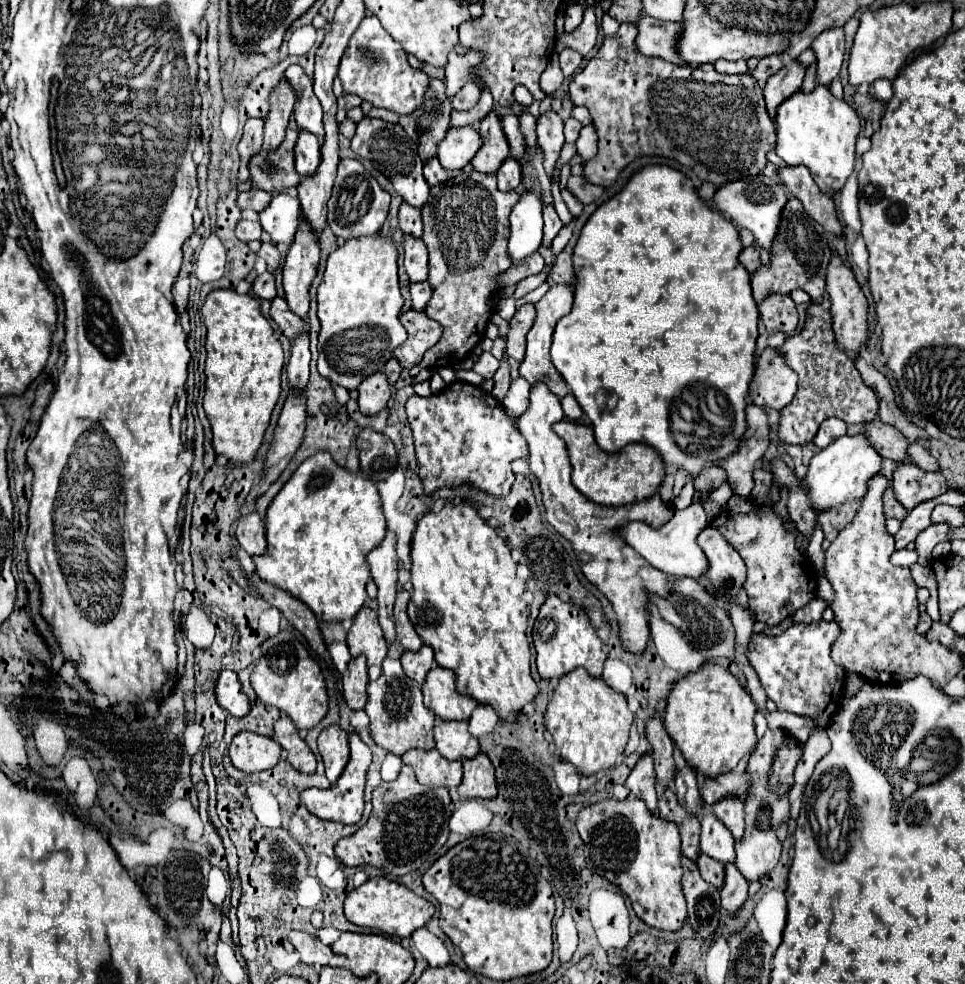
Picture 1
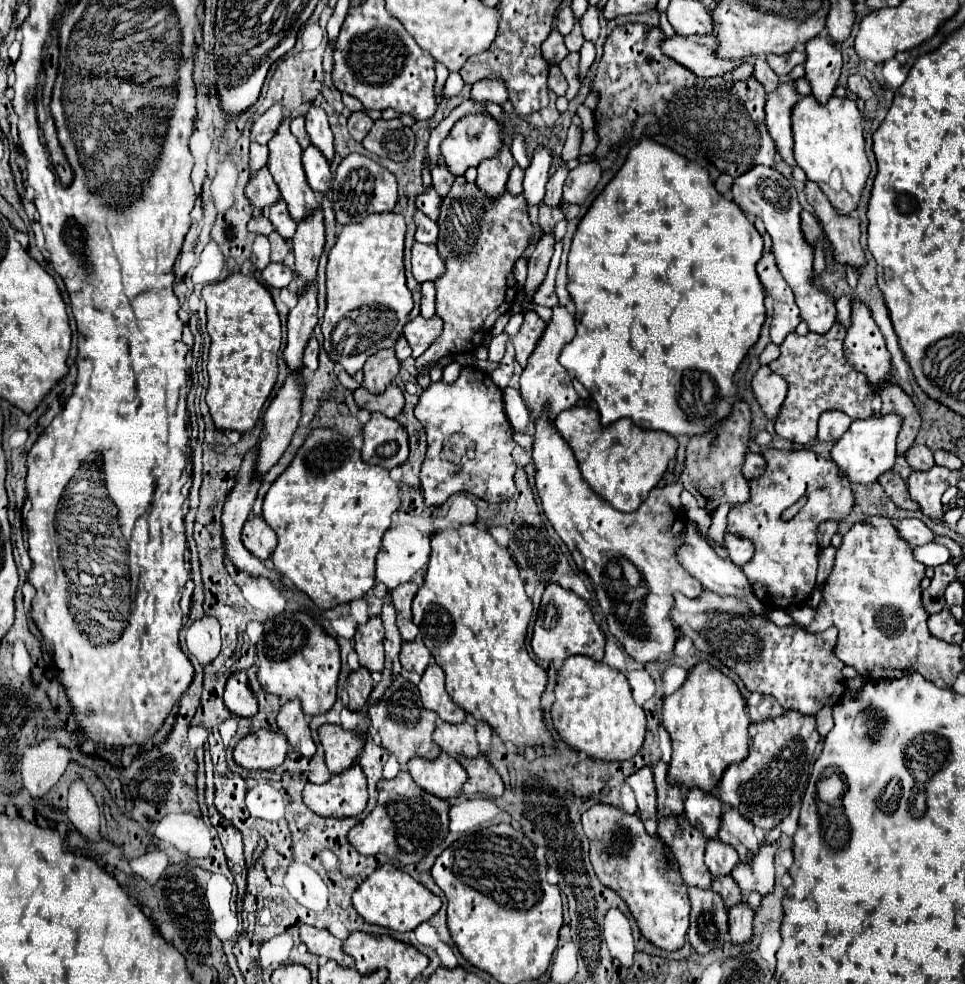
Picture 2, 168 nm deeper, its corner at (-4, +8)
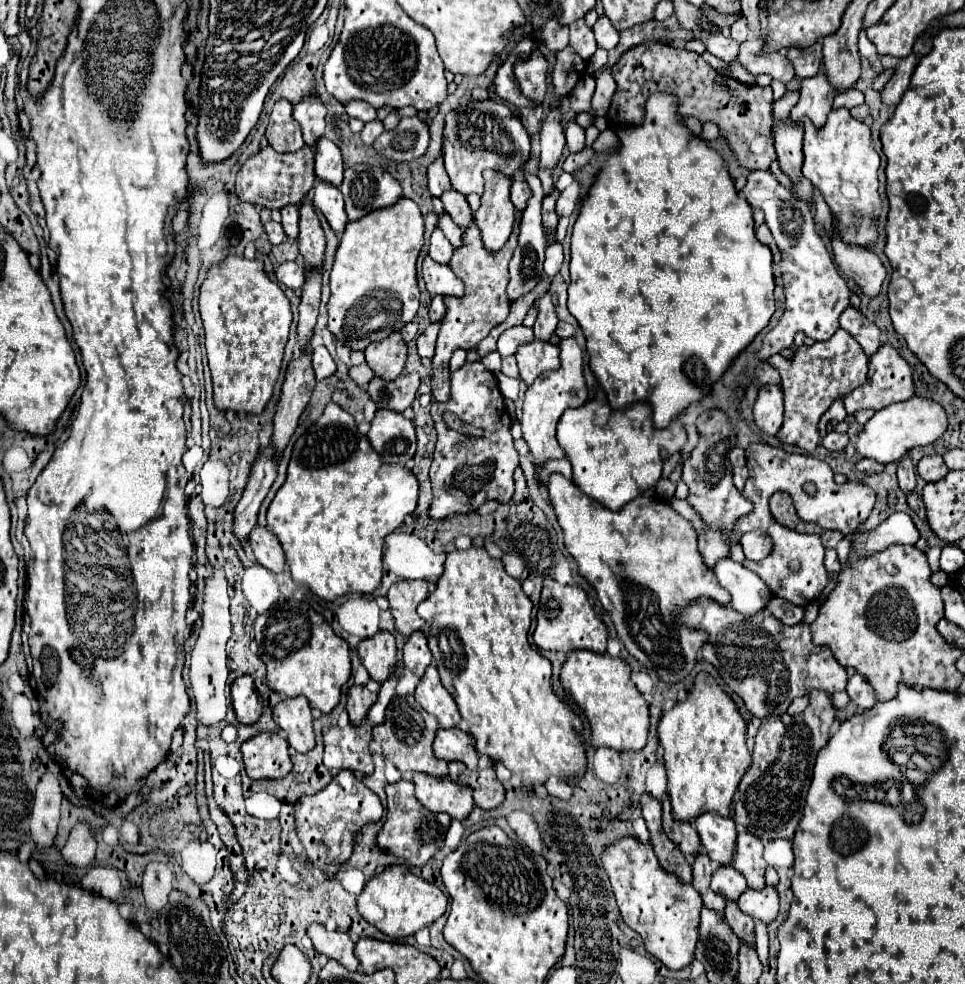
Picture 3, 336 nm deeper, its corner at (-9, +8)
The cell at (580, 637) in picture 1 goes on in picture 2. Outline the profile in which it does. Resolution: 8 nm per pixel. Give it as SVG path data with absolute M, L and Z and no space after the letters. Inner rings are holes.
M556 582L548 584L544 590L530 644L540 660L566 660L574 654L584 654L592 660L602 660L604 656L604 634L594 622L590 606L572 590L564 590Z

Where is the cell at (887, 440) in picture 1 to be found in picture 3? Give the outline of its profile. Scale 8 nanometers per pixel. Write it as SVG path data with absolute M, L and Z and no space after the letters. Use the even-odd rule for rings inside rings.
M939 454L935 456L923 456L917 464L917 474L925 480L925 482L935 482L935 480L941 480L945 478L949 472L949 468L945 466L943 458Z

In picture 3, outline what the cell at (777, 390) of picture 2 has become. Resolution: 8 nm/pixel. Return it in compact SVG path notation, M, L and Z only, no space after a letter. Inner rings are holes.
M765 384L753 406L755 422L765 432L775 436L783 424L783 390L779 384Z

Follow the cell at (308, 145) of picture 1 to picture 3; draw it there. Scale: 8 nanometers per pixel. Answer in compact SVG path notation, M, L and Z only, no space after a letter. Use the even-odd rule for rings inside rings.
M317 178L313 186L313 204L325 214L331 228L337 234L341 234L347 224L347 214L343 208L343 194L339 192L339 188Z

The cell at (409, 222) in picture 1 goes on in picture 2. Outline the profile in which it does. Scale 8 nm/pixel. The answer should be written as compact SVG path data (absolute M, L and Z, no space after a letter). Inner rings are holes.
M422 212L414 214L414 222L418 224L416 240L422 244L436 244L438 242L438 226Z

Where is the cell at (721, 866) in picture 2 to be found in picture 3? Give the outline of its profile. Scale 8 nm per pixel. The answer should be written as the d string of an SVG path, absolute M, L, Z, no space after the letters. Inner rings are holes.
M719 866L713 872L713 880L711 880L711 888L719 894L723 894L727 900L737 900L741 896L741 892L747 888L747 880L743 880L741 872L735 872L735 868L727 866Z

